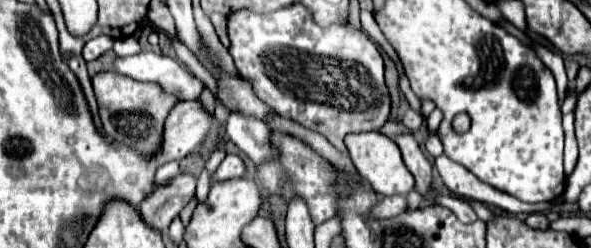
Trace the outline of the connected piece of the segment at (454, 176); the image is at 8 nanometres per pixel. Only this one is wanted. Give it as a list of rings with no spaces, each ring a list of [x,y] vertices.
[[[444,154],[436,158],[436,168],[438,168],[438,174],[440,174],[442,182],[458,196],[480,200],[488,206],[500,208],[500,210],[504,210],[508,214],[514,214],[514,216],[516,214],[530,214],[530,212],[550,210],[550,206],[546,206],[546,202],[528,204],[528,202],[522,202],[522,200],[518,200],[510,194],[502,194],[502,192],[494,190],[492,186],[480,182],[472,172],[468,172],[464,166],[452,162]]]

